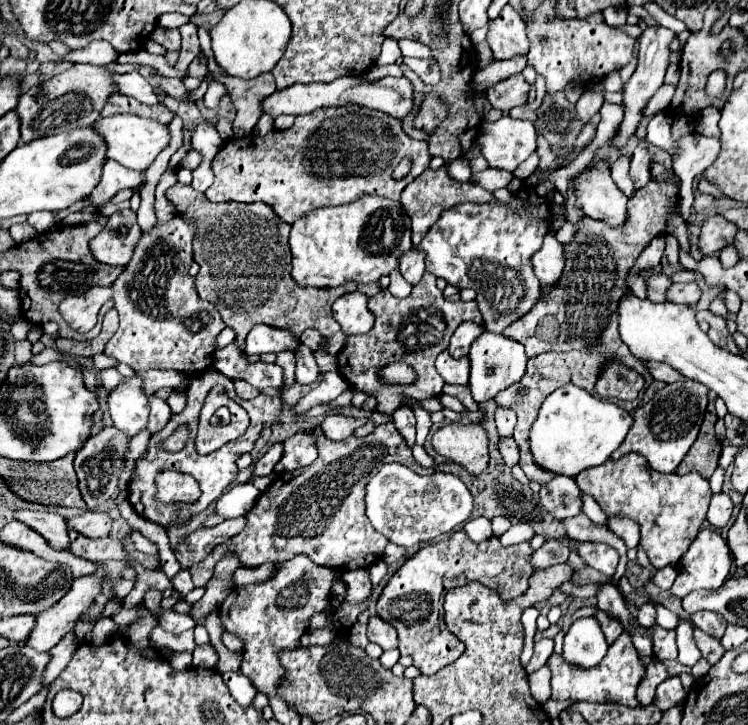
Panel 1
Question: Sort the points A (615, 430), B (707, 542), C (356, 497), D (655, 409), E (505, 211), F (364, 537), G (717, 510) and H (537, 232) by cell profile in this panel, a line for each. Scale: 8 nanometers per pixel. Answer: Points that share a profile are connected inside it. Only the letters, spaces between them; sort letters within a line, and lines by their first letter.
A
B
C F
D
E H
G

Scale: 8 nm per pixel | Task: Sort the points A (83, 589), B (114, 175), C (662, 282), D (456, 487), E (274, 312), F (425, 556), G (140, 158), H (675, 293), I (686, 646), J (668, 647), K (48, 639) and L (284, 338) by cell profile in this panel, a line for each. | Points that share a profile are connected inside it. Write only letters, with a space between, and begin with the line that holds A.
A K
B
C
D
E
F
G
H
I
J
L

